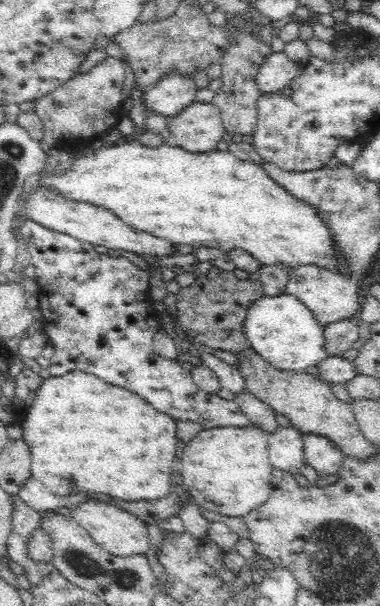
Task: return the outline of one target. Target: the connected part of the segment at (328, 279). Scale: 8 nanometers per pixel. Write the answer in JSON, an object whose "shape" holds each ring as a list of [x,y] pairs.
{"shape":[[[313,264],[290,270],[286,286],[286,293],[304,303],[322,327],[358,316],[358,308],[360,308],[358,291],[358,286],[350,281],[350,277],[344,277],[338,271],[330,271]]]}

